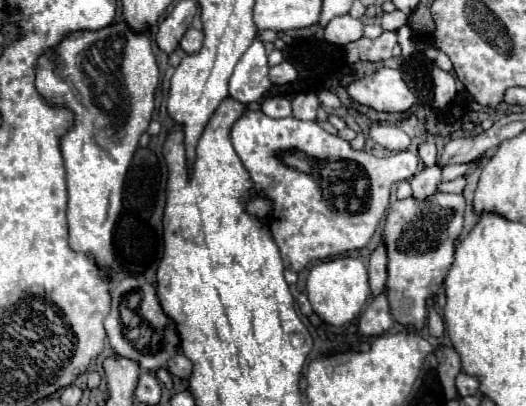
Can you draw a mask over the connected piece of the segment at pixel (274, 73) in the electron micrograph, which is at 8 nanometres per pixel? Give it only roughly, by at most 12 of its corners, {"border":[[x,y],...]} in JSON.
{"border":[[288,61],[270,67],[268,77],[274,85],[296,79],[296,69]]}

